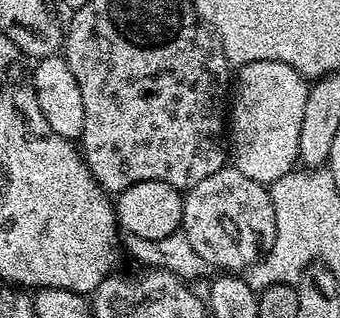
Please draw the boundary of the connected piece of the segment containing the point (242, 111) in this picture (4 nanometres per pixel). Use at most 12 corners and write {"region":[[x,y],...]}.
{"region":[[237,69],[233,167],[269,186],[295,171],[307,77]]}

